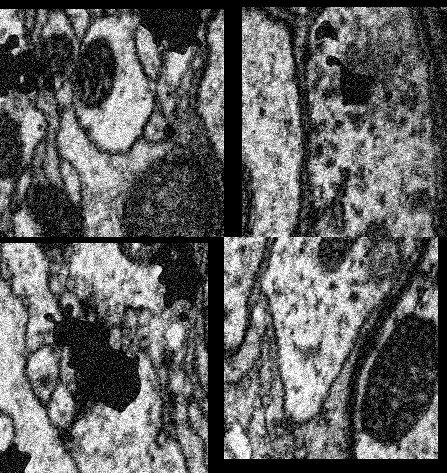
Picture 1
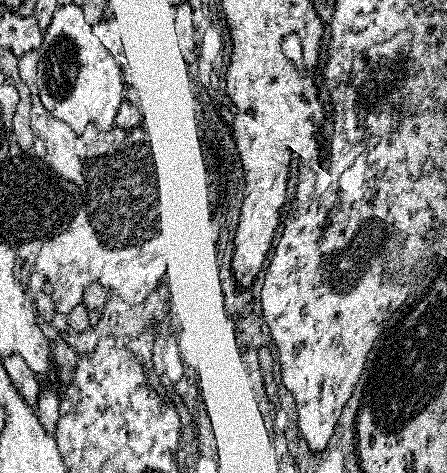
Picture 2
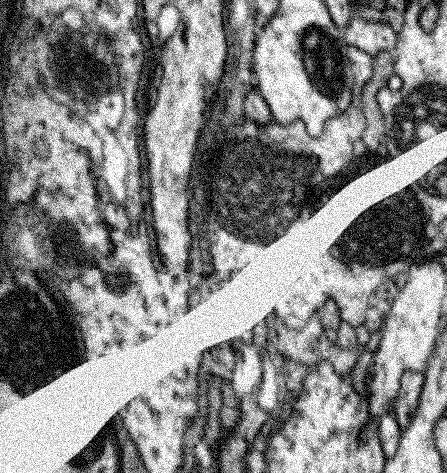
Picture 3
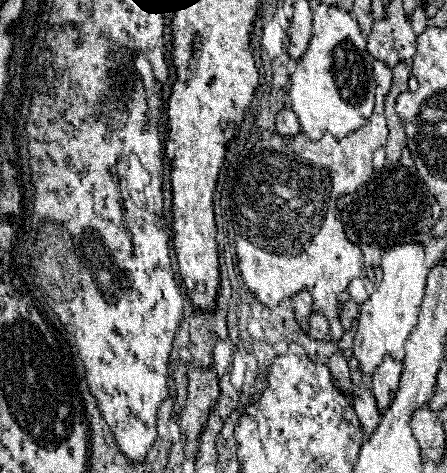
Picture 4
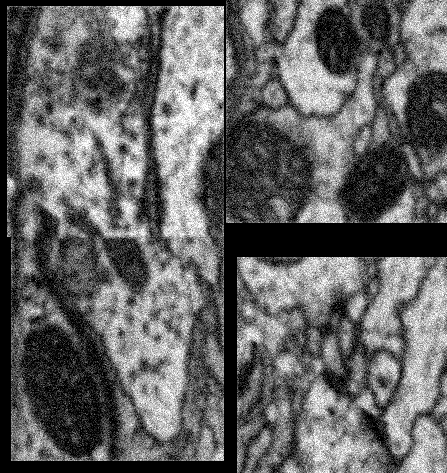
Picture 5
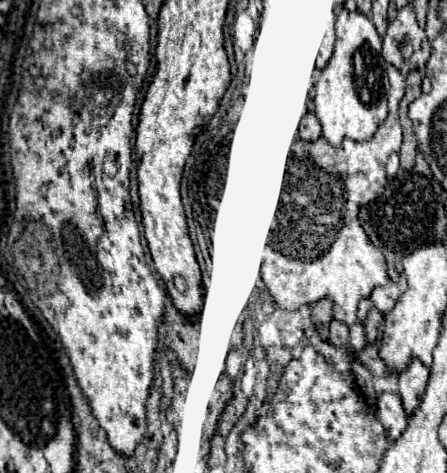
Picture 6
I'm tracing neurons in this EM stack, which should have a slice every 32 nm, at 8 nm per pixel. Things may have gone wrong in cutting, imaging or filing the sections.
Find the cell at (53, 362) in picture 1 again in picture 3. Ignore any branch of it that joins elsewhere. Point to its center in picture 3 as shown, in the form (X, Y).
(412, 384)

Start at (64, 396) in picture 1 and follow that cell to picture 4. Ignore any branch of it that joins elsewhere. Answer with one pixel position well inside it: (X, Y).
(365, 406)

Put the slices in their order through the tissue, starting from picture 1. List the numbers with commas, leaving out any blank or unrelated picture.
1, 5, 6, 4, 2, 3

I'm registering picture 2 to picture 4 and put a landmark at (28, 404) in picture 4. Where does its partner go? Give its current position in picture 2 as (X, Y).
(415, 392)

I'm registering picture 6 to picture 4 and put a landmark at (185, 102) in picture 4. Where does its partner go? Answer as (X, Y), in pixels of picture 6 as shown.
(162, 96)

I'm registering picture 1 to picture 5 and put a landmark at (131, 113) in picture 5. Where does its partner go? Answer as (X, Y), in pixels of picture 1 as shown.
(323, 126)

